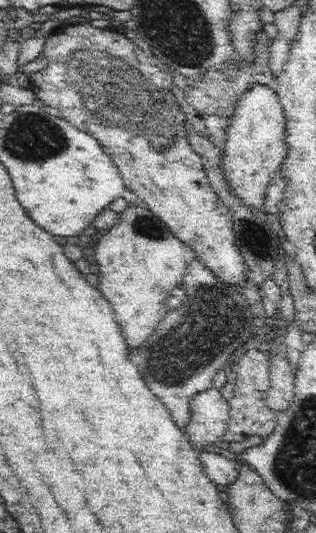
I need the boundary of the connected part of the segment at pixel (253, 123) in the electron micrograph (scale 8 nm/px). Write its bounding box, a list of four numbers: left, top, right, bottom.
[222,83,288,209]

